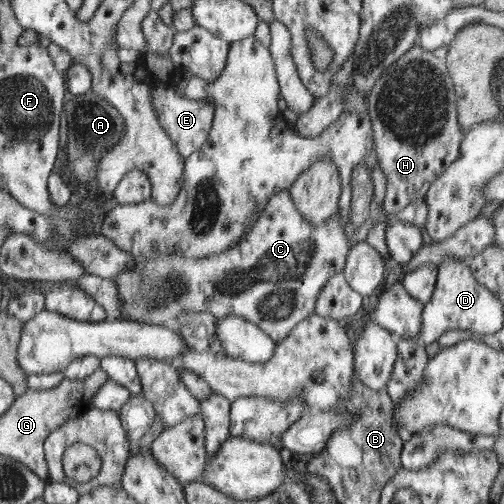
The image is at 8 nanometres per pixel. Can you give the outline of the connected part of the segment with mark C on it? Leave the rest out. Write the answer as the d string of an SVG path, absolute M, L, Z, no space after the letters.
M288 190L279 192L264 208L262 216L259 221L254 224L246 236L241 240L237 247L230 248L228 251L206 258L188 258L182 254L175 252L174 255L161 255L160 257L151 258L136 258L137 264L133 267L132 271L125 271L120 276L113 279L117 282L118 297L120 297L120 303L122 303L122 312L120 312L120 318L126 318L129 320L138 321L141 323L168 325L171 328L177 328L177 324L180 320L180 316L186 313L186 311L208 311L215 317L220 319L226 318L228 315L240 315L245 319L252 321L254 324L259 325L261 329L266 331L276 343L280 343L282 340L287 339L296 326L307 316L316 315L316 301L319 299L320 291L326 287L328 280L332 276L338 273L343 273L343 269L346 267L347 257L351 251L352 244L347 240L346 224L343 224L342 217L339 216L339 212L333 215L328 222L316 227L315 224L308 222L299 210L295 208L294 202L291 200L291 193Z

